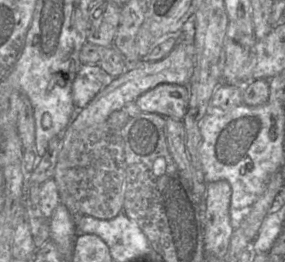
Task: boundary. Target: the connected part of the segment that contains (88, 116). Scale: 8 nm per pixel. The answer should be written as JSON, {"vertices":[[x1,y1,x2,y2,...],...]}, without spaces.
{"vertices":[[182,42,175,45,172,51,162,60,145,61,139,60,135,63,127,64,127,69,114,79,108,79,101,91,91,100,91,102,81,110,77,110,73,119,61,134,61,149,58,154,58,160,55,166,53,179,55,180,59,192,60,203,65,205,70,214,74,217,83,216,79,208,69,194,65,183,65,161,73,143,78,134,88,127,106,122,109,115,121,110,127,103,135,102,143,93,155,88,161,84,179,84,188,85,194,73,194,45,193,42]]}

